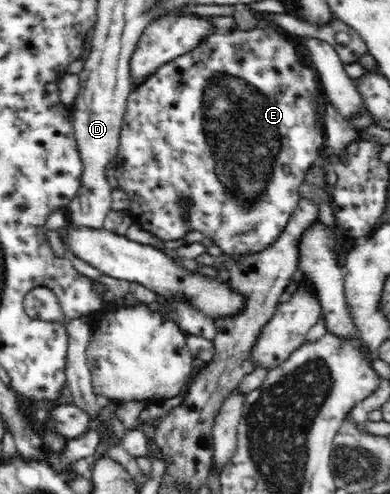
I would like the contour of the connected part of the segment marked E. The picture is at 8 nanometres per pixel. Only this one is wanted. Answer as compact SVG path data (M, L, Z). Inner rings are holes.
M272 26L266 30L250 30L242 32L234 28L228 33L219 31L206 37L191 51L178 56L176 60L162 65L156 72L152 73L142 84L138 84L129 94L128 102L123 117L120 142L116 160L116 171L118 187L126 192L130 200L128 214L139 223L146 232L152 233L162 241L180 240L192 231L201 232L204 237L210 238L216 244L222 256L254 256L269 249L279 239L280 234L286 228L291 214L298 208L300 196L300 185L303 183L307 170L318 158L318 151L324 146L323 123L318 118L314 100L316 100L316 72L308 66L300 64L296 56L296 48L280 36ZM189 198L191 207L189 213L184 216L182 207L178 200Z

